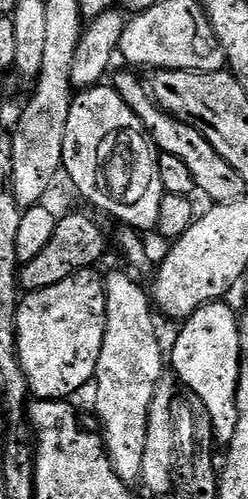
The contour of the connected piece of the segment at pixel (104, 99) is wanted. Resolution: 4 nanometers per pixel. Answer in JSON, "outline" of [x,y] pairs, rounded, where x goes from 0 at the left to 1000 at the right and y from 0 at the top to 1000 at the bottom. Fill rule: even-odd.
{"outline":[[[407,168],[327,180],[294,194],[282,232],[266,240],[266,273],[250,281],[254,347],[274,347],[306,381],[371,413],[419,429],[500,445],[504,455],[569,465],[625,463],[637,449],[637,409],[653,409],[665,387],[653,353],[637,353],[637,303],[581,265],[573,240],[524,224],[516,210],[476,192],[464,170]]]}

